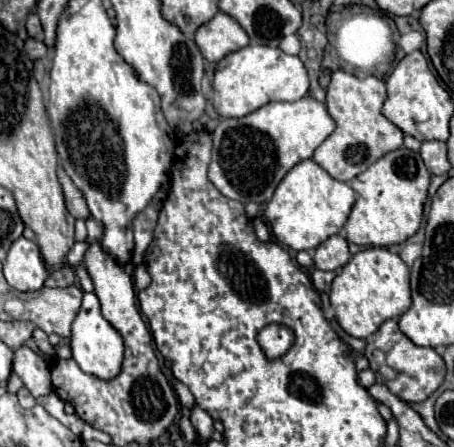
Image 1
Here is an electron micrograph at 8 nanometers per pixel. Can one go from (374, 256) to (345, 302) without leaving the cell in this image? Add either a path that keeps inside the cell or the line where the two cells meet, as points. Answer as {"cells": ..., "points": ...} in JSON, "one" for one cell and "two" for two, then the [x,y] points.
{"cells":"one","points":[[361,279]]}

